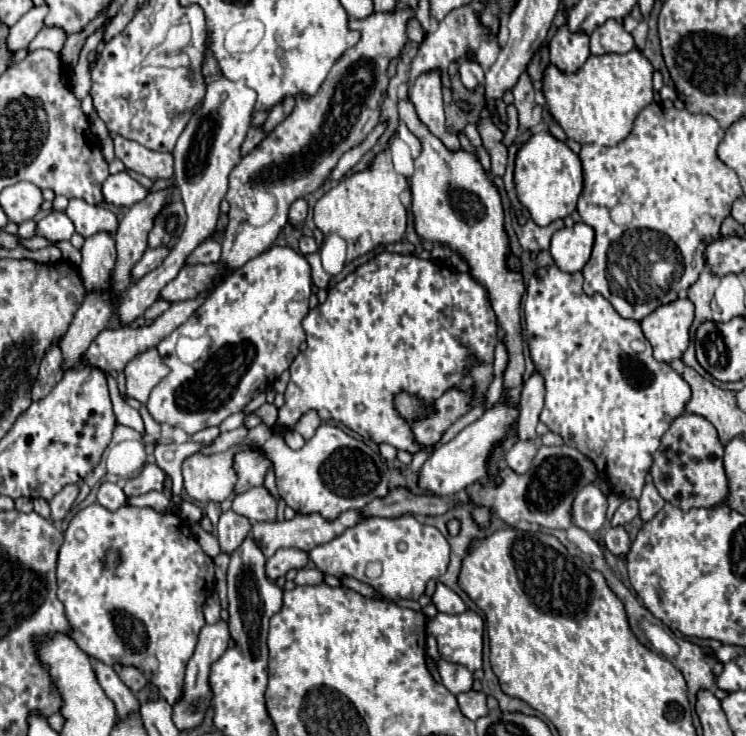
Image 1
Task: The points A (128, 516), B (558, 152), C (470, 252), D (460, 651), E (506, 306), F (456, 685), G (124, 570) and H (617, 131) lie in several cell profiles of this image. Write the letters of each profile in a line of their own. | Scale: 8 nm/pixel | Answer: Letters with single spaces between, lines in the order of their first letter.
A G
B
C E
D
F
H

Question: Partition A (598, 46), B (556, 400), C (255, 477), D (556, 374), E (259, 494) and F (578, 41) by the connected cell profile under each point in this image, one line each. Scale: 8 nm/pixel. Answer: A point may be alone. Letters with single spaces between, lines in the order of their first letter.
A
B D
C
E
F

